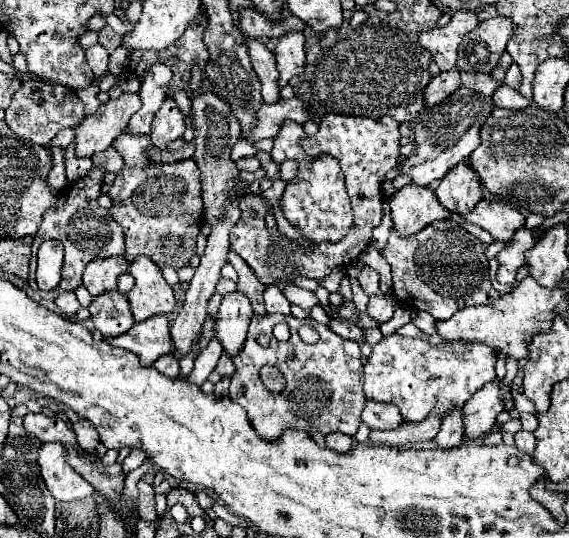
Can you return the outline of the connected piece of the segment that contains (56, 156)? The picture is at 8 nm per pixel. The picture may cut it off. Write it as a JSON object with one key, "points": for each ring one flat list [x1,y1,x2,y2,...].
{"points":[[51,147,49,149,53,153,53,167,49,171,49,187,53,189,63,189,67,185,67,179,65,179,65,161,63,161,63,155,65,151,63,149,57,149,57,147]]}

